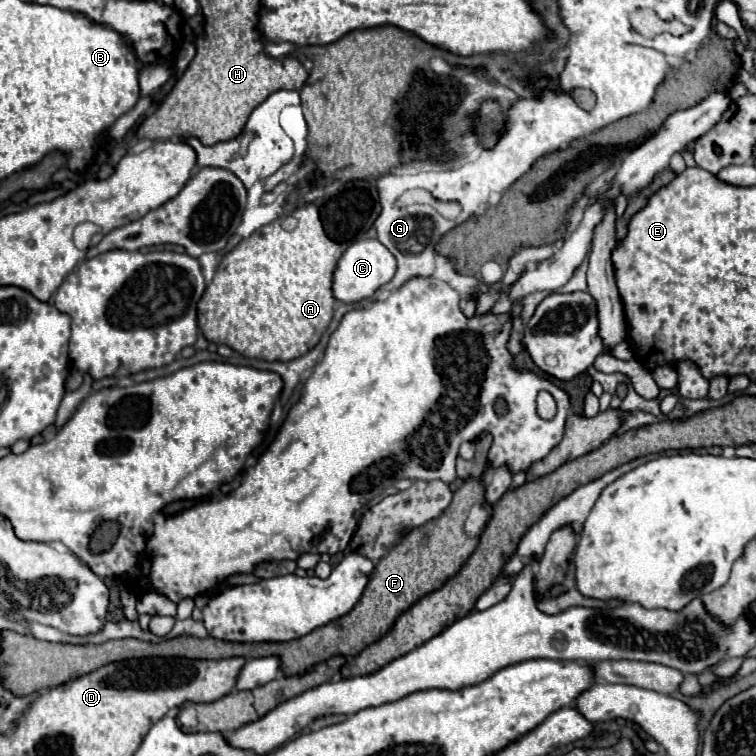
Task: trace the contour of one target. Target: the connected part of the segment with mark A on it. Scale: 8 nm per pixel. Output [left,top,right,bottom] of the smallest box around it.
[198,181,380,361]

